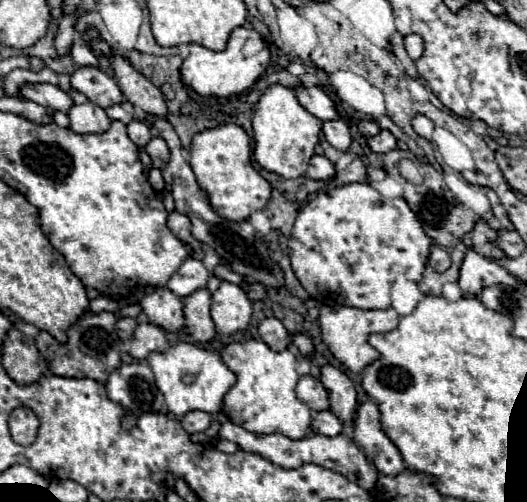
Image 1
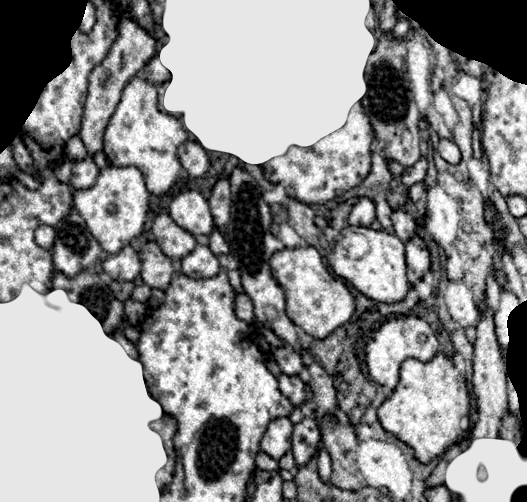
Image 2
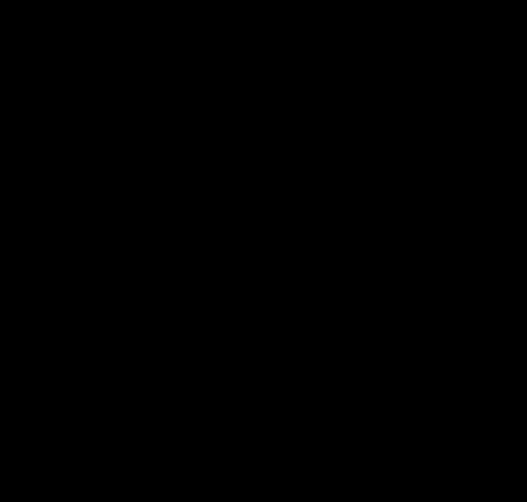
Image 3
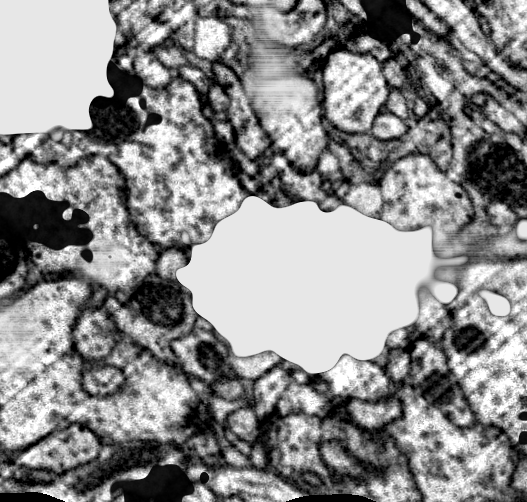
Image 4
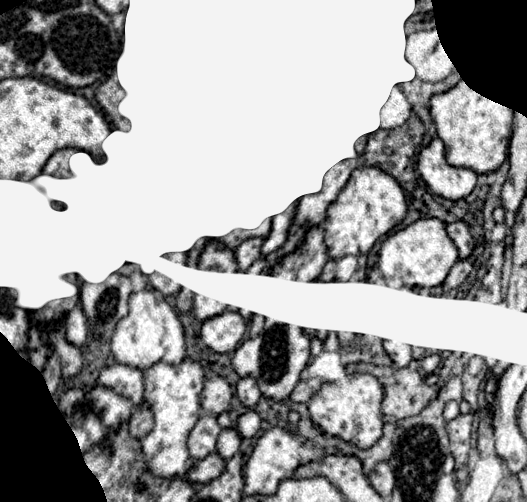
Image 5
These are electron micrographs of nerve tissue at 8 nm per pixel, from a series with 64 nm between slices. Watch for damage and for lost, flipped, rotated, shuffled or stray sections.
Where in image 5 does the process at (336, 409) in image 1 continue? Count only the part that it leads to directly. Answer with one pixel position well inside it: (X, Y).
(228, 443)

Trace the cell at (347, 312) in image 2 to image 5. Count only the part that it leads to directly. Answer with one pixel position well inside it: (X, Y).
(373, 203)

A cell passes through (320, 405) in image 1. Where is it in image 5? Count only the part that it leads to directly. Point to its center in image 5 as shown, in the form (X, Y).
(204, 435)

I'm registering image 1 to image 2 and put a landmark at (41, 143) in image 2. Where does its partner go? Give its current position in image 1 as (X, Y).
(205, 473)

